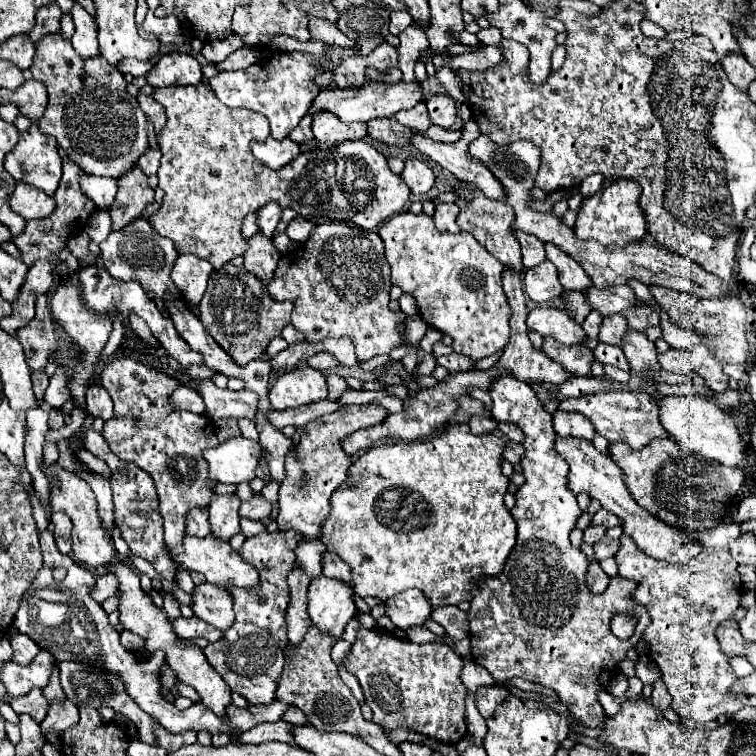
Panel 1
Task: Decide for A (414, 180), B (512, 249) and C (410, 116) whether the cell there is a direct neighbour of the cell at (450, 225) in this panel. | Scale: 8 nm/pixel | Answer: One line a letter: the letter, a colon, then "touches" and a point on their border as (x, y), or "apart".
A: apart
B: touches (456, 216)
C: apart

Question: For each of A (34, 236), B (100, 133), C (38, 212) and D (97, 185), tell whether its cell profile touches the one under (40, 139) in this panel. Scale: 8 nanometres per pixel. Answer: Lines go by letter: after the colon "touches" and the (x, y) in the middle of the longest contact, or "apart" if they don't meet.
A: touches (60, 178)
B: touches (47, 134)
C: touches (36, 187)
D: apart

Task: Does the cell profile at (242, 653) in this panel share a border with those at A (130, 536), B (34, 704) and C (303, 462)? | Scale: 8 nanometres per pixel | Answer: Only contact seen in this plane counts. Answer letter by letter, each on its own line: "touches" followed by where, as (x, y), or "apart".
A: apart
B: apart
C: touches (293, 530)

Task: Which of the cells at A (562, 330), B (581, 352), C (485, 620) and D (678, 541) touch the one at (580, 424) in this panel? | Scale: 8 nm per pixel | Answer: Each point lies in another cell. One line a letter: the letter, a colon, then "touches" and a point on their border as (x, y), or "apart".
A: apart
B: apart
C: touches (553, 424)
D: touches (574, 437)

